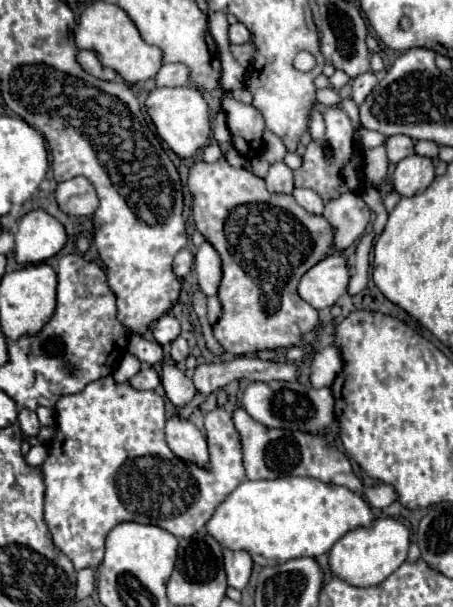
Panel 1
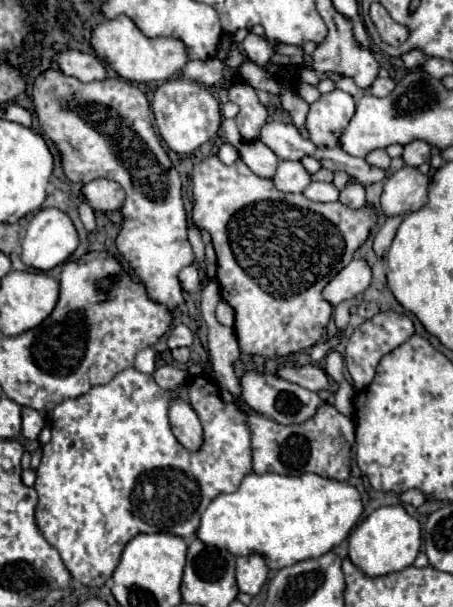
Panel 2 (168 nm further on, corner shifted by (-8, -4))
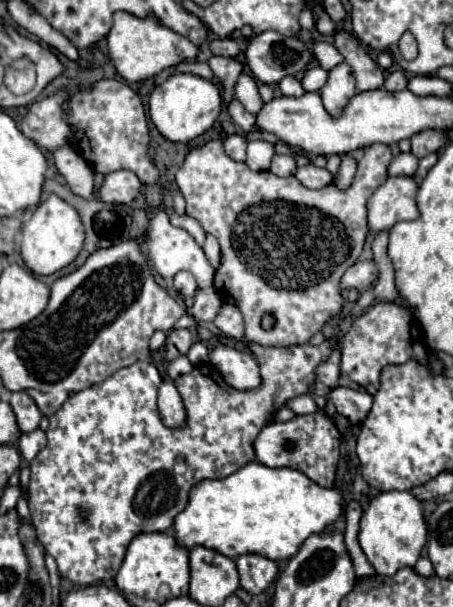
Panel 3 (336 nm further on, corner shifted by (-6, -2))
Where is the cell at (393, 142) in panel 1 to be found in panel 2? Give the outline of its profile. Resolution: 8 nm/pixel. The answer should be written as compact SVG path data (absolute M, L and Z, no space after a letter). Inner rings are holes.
M414 140L412 144L406 144L404 146L404 162L408 166L420 166L424 162L430 160L430 152L432 152L432 146L428 142L422 142L422 140Z

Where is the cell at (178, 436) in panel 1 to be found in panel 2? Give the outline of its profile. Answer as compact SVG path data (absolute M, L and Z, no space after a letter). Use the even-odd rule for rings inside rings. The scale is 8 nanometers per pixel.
M174 396L170 400L168 418L176 440L188 450L198 450L202 444L202 424L198 420L198 414L192 410L192 406L182 398Z

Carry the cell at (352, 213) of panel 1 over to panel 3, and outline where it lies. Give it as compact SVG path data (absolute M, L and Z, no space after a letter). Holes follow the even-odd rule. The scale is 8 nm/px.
M346 156L346 158L342 158L342 166L340 166L338 174L334 176L334 186L338 186L340 190L348 190L352 186L354 176L356 176L356 162L354 162L354 158Z

